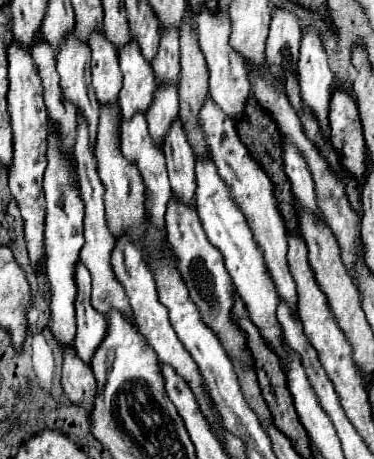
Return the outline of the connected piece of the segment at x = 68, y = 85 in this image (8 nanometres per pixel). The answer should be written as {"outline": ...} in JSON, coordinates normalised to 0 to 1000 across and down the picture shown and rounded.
{"outline":[[[184,76],[152,120],[152,159],[163,168],[163,194],[211,246],[227,255],[238,277],[238,316],[259,316],[259,268],[265,268],[265,220],[243,190],[243,111],[201,76]]]}

